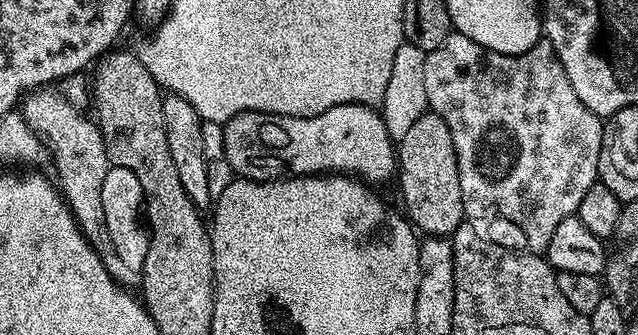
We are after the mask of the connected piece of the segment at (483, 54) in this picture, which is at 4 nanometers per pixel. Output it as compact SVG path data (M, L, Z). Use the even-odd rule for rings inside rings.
M454 30L448 35L446 42L442 42L442 46L427 53L425 84L429 109L444 119L446 126L450 126L450 138L454 138L454 150L458 158L458 182L462 186L465 217L481 222L480 220L488 220L491 216L501 216L502 219L509 220L514 227L524 231L524 236L528 239L527 251L533 254L547 253L554 229L562 223L562 218L570 218L576 214L586 190L590 190L590 186L598 182L598 154L602 150L602 134L604 133L604 120L594 115L586 106L582 106L582 98L574 94L574 86L570 86L570 78L566 78L566 70L560 59L556 57L556 51L553 50L552 45L541 42L535 44L529 52L507 56L478 46L478 42Z

